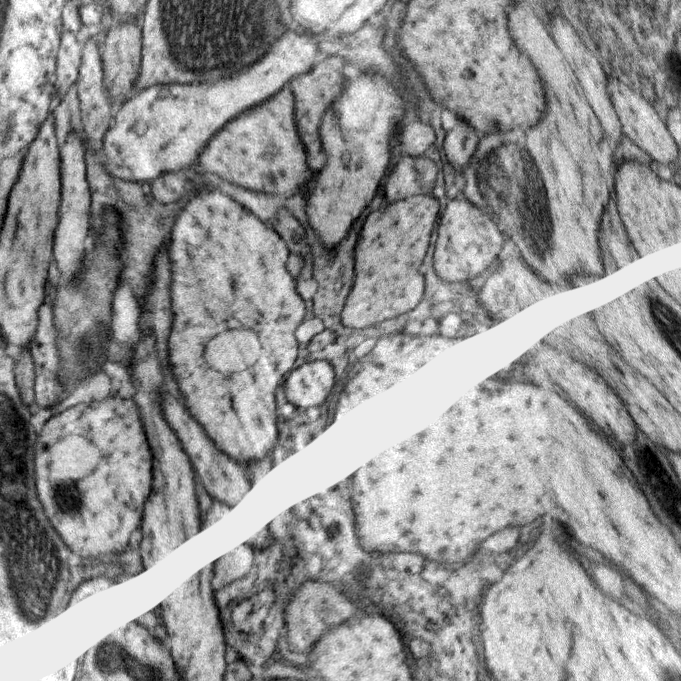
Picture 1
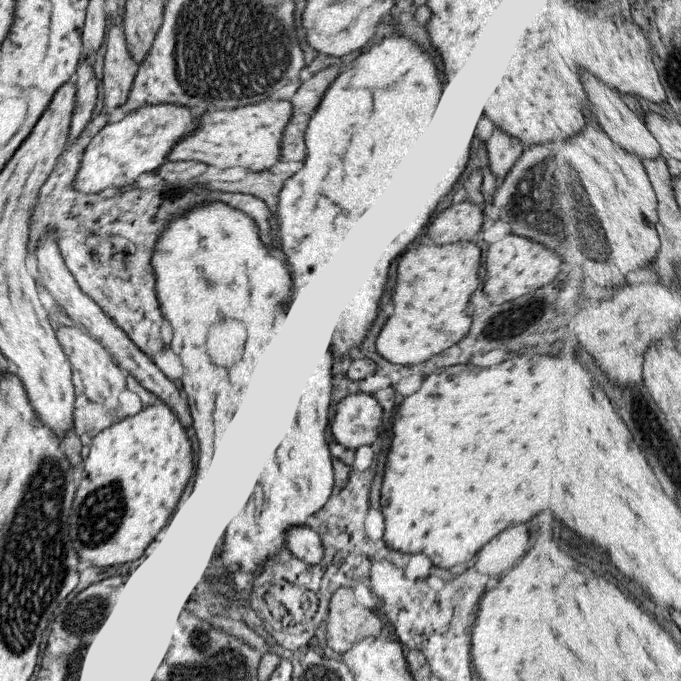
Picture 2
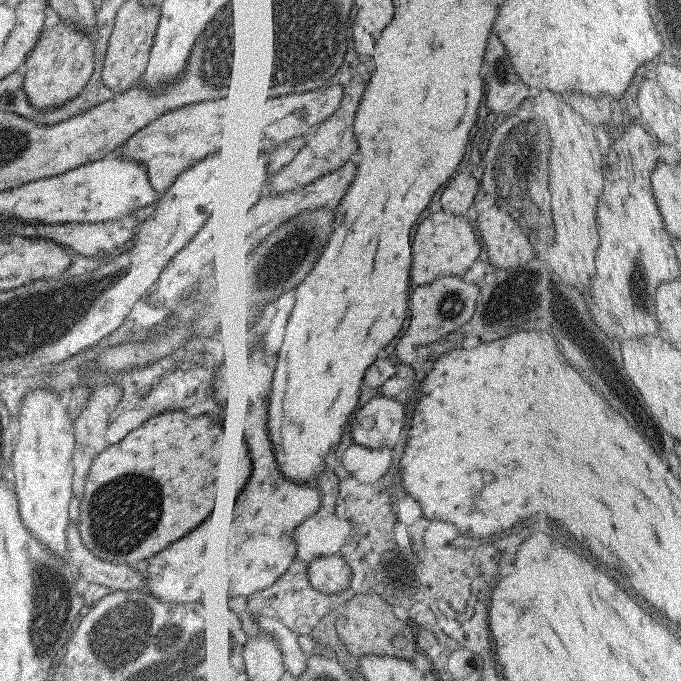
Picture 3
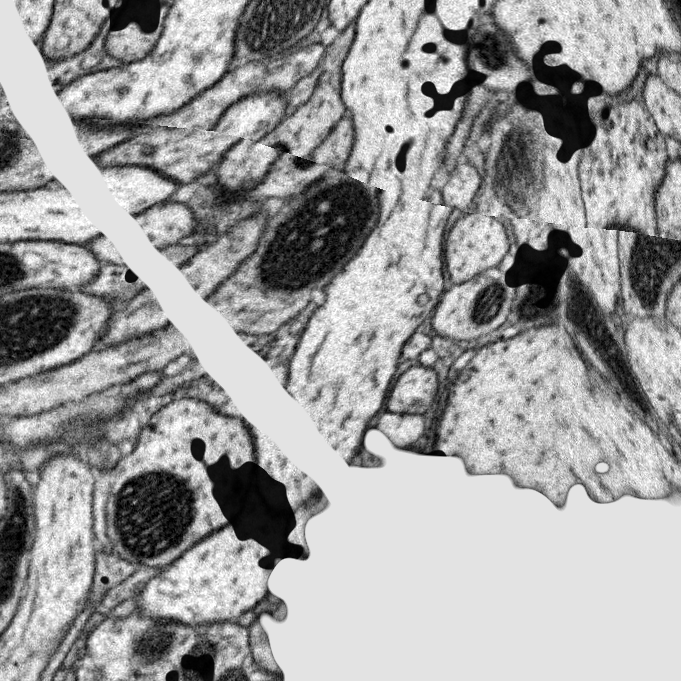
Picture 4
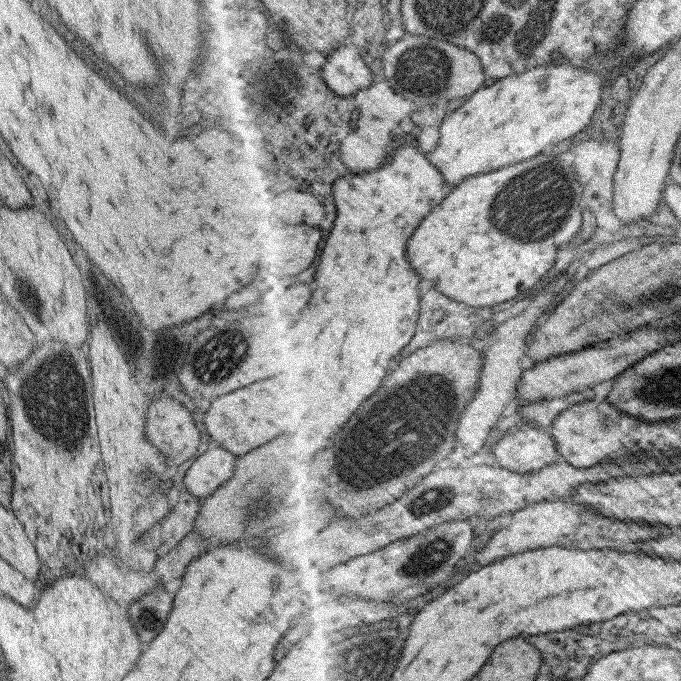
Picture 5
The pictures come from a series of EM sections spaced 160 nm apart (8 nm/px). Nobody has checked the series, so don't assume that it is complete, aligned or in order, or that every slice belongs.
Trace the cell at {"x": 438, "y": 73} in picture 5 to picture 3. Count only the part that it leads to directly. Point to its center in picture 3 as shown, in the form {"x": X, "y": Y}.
{"x": 263, "y": 663}

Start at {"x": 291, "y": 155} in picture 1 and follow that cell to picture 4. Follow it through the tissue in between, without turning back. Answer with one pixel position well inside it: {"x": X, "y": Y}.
{"x": 185, "y": 152}

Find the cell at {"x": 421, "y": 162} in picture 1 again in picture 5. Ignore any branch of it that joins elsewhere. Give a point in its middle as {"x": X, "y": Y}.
{"x": 208, "y": 473}

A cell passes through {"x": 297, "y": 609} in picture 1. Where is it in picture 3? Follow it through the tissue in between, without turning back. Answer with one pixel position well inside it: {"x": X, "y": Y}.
{"x": 365, "y": 624}

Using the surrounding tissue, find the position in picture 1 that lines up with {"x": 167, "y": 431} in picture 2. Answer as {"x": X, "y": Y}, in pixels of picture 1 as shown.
{"x": 147, "y": 411}

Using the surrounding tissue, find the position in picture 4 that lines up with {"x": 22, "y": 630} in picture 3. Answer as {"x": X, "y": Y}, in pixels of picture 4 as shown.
{"x": 33, "y": 638}

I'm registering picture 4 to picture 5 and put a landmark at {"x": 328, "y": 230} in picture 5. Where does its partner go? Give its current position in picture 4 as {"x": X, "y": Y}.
{"x": 390, "y": 415}

